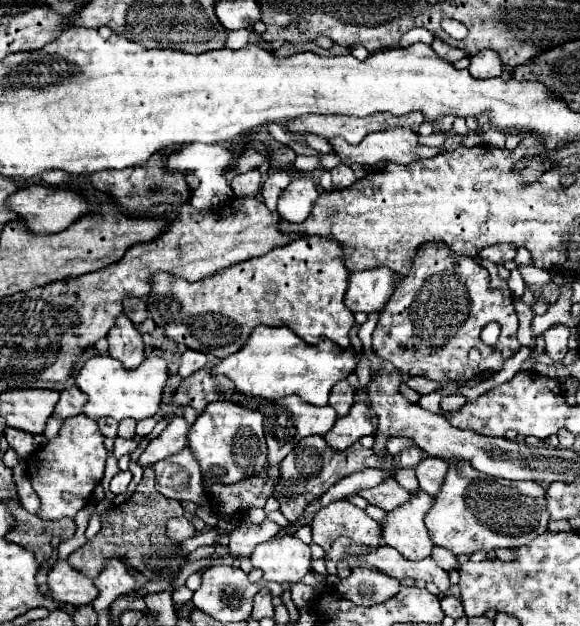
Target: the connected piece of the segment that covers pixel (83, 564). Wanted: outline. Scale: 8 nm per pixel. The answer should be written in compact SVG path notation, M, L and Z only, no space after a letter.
M147 467L143 473L143 481L135 489L135 493L125 503L115 505L115 507L111 507L111 511L101 514L100 532L93 538L93 541L85 543L79 551L69 555L67 561L77 571L87 571L87 573L99 571L101 573L101 567L105 567L103 557L105 559L121 559L121 561L127 561L127 567L137 569L149 581L171 579L171 583L173 583L175 573L183 565L189 563L187 561L189 553L185 553L181 549L181 543L167 537L165 527L167 527L169 519L181 517L181 515L183 515L183 507L179 505L179 501L169 501L167 497L161 497L161 493L157 493L155 471L153 471L153 467Z

